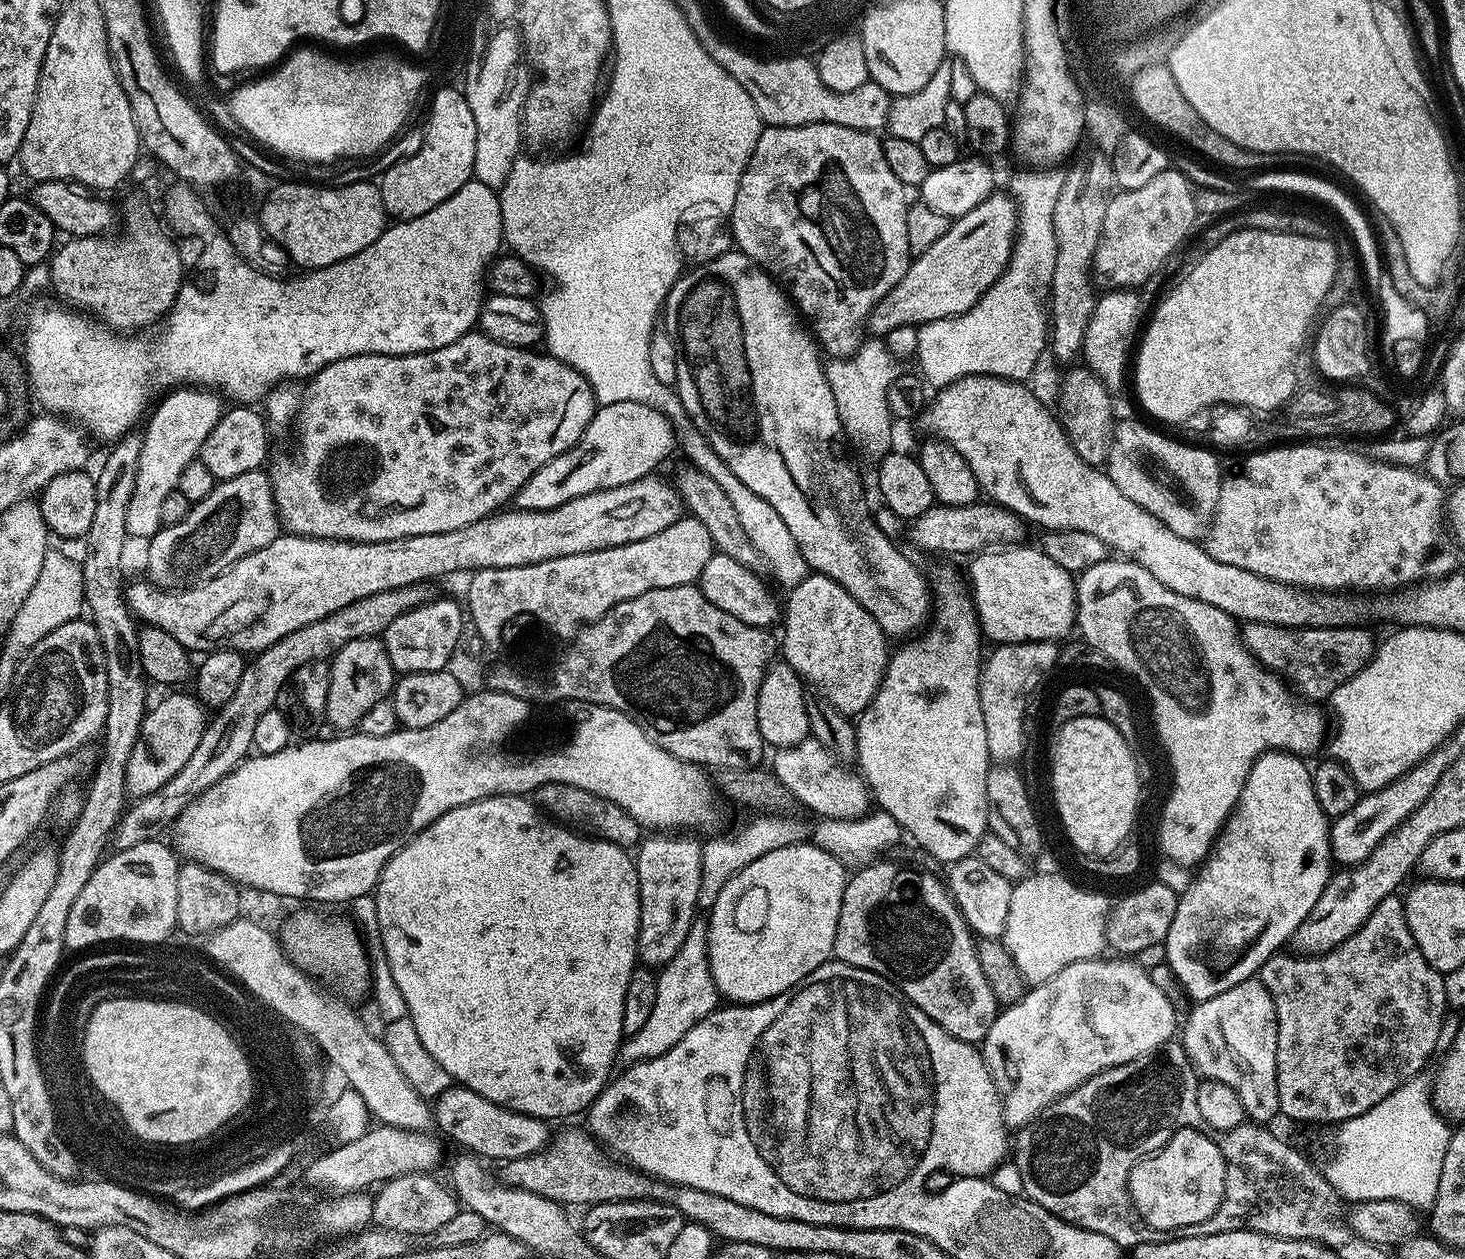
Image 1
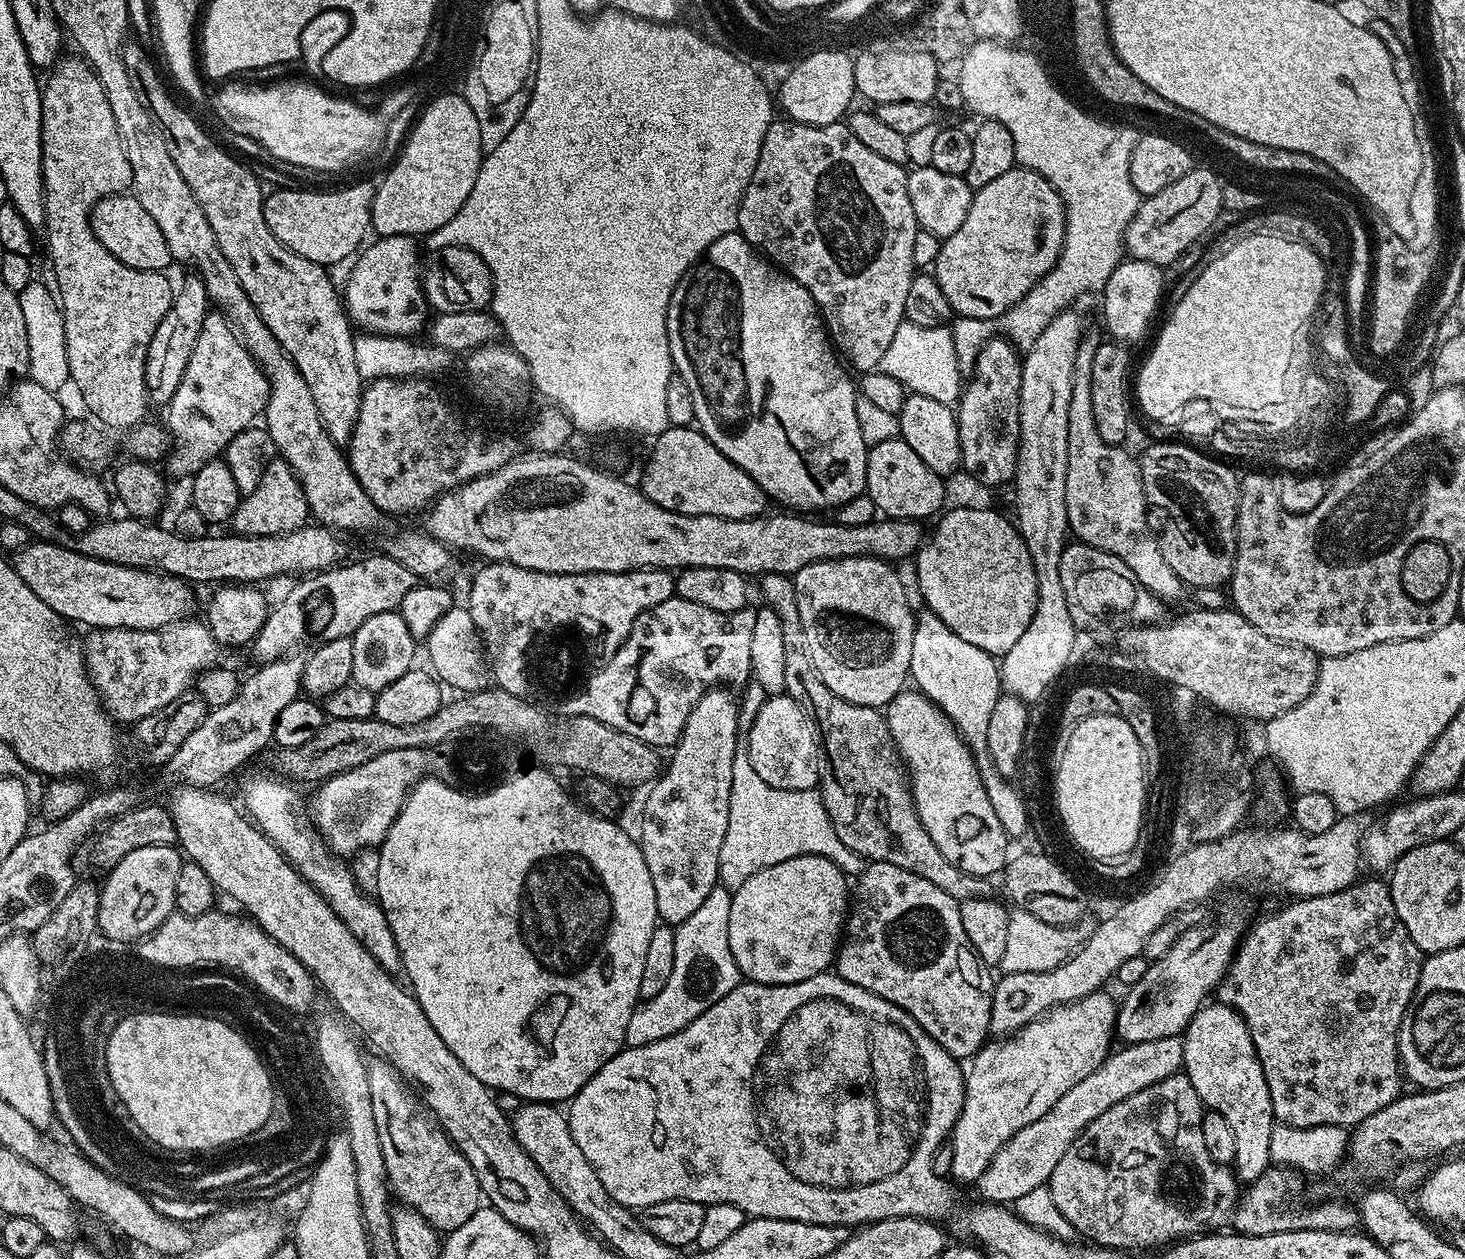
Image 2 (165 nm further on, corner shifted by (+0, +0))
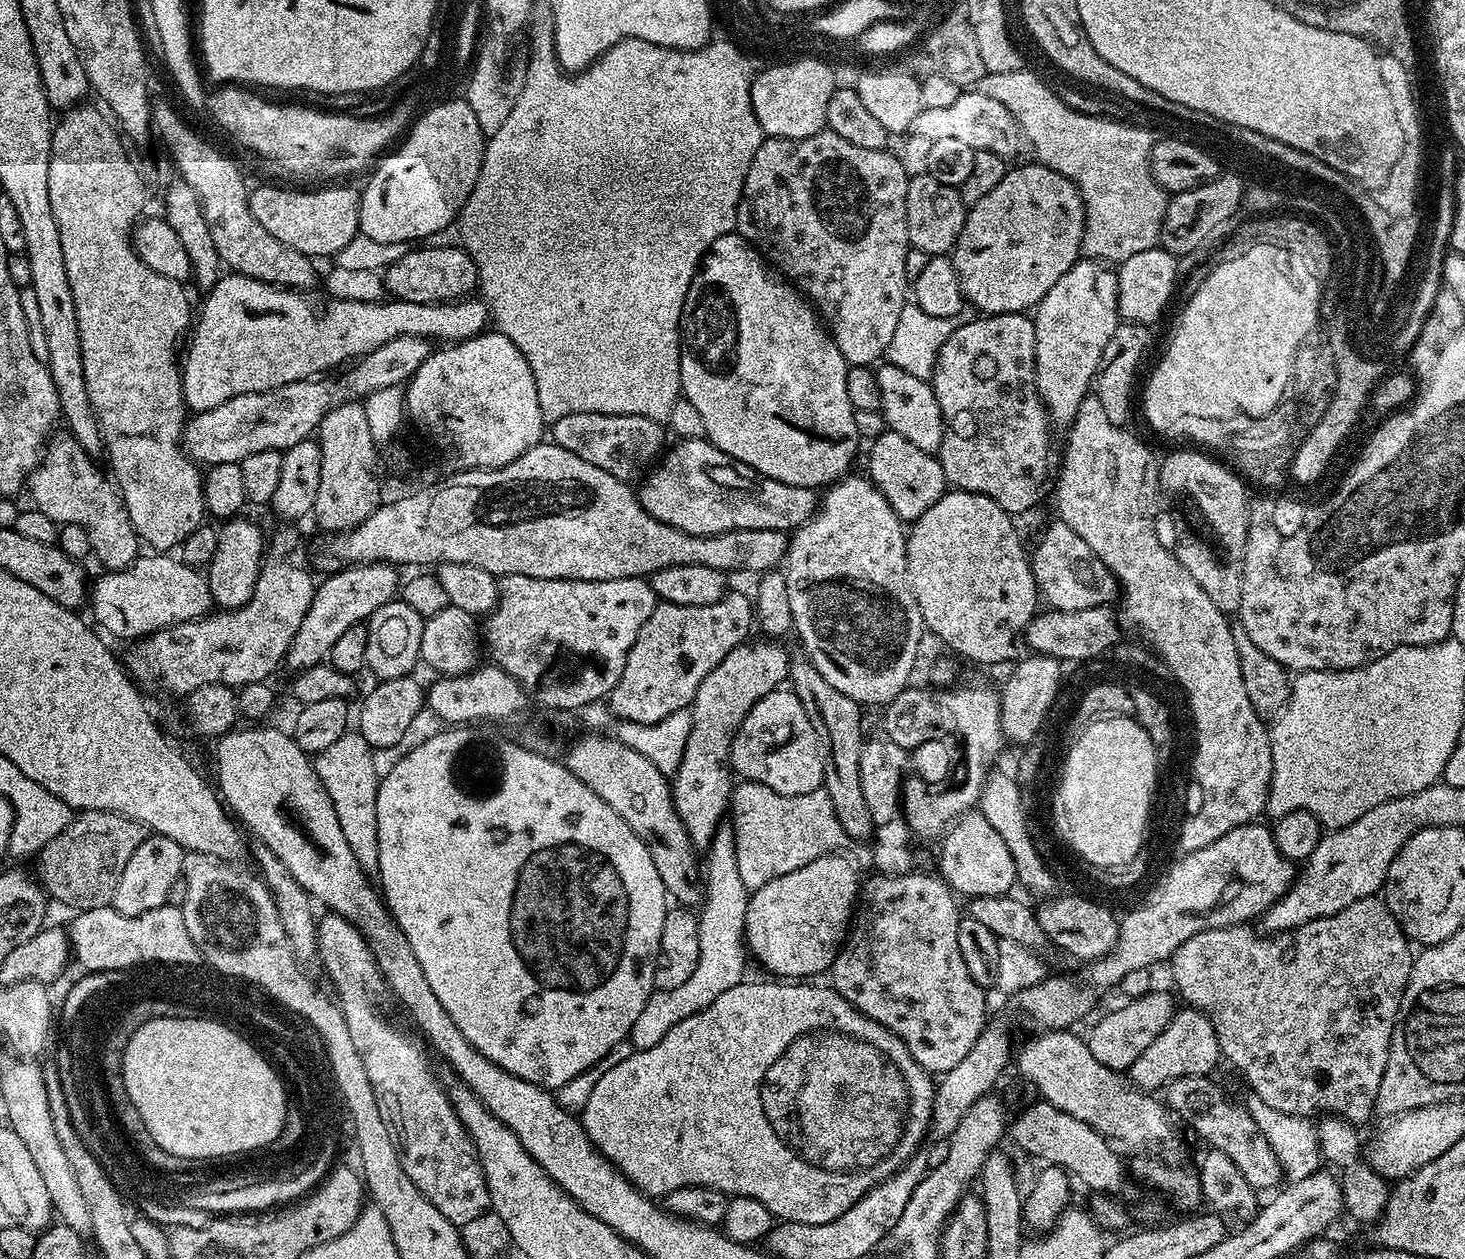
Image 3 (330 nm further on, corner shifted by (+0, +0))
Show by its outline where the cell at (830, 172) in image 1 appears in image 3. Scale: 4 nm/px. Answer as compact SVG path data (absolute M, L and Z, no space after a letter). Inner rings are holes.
M821 130L818 134L801 140L765 138L750 162L740 202L736 205L735 231L745 236L748 243L773 269L781 268L785 272L783 275L815 305L823 323L832 333L832 340L838 350L842 350L844 359L852 366L873 365L874 360L879 361L887 353L890 338L894 338L894 329L898 326L898 314L902 314L902 306L906 303L904 259L910 247L906 230L906 190L910 177L903 169L899 155L891 156L890 153L888 150L862 150L862 146L854 146L851 142L846 142L846 138L838 138L838 134L827 130Z

